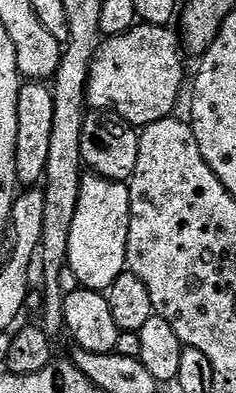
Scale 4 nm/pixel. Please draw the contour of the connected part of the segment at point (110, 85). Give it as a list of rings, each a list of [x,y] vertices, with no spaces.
[[[137,23],[122,35],[101,40],[88,76],[88,103],[101,113],[117,113],[137,127],[143,127],[173,116],[180,101],[180,88],[184,85],[186,54],[180,44],[180,34],[167,25]]]

